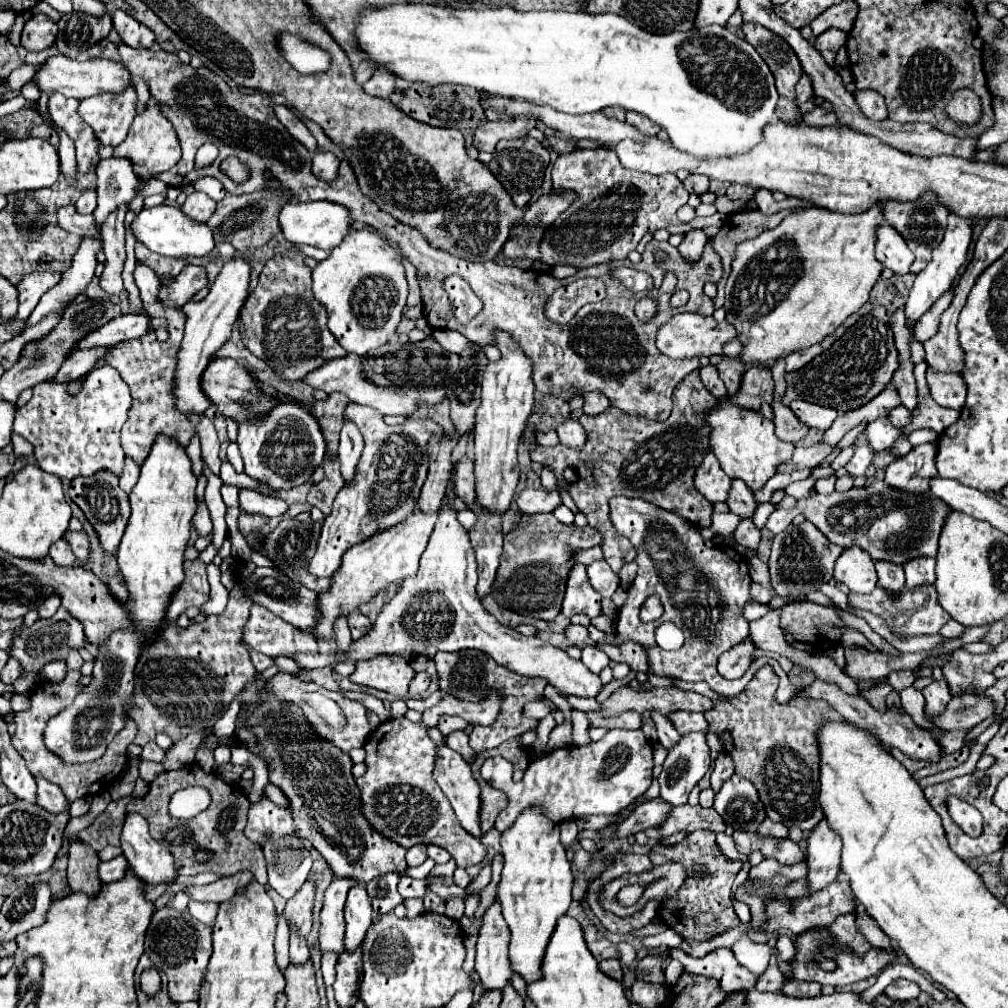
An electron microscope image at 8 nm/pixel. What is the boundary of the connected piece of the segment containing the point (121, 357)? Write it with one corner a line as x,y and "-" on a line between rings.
168,309
164,317
168,321
170,333
166,343
158,343
156,335
150,331
144,337
118,343
112,353
108,353
100,361
100,365
112,365
114,369
118,369
122,379
126,379
126,383
130,385
132,407
128,411
128,421
122,427
122,449
138,465
144,463
156,433
178,433
178,441
182,445
188,445
190,437
198,433
198,425
192,425
186,417
180,417
180,413
176,413
176,397
172,397
172,375
176,369
176,349
180,349
180,337
184,337
184,317
180,311
172,309

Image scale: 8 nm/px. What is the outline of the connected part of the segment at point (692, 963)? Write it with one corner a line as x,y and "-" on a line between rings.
680,948
671,949
670,957
680,961
684,965
684,971
714,977
718,979
720,987
726,993
740,991
740,989
752,989
756,985
756,977
736,961
732,949
714,949
706,957
691,958

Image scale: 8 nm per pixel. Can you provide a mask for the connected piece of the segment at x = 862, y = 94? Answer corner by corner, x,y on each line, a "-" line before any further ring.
862,89
862,91
854,91
854,99
866,117
870,117
874,121
882,121
888,117
886,103
884,103
884,97
880,97
880,93
872,93
870,89

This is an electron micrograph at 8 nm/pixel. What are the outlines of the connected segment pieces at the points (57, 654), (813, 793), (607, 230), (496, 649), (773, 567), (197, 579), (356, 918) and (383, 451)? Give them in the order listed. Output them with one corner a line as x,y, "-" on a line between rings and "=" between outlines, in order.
60,607
56,611
54,617
44,619
44,621
36,621
32,627
20,627
16,629
14,637
12,637
12,647
6,651
10,657
16,657
22,663
22,669
40,673
42,667
50,661
66,661
70,651
80,651
86,645
86,637
84,637
84,627
80,625
80,621
76,621
64,607
=
770,665
758,669
744,693
726,697
726,701
712,701
712,709
704,711
708,731
716,733
726,755
732,757
736,773
752,781
758,789
766,815
786,827
812,831
824,819
818,801
818,745
816,727
828,719
842,719
826,701
810,697
792,697
790,705
778,705
774,695
778,689
778,675
=
604,147
576,149
568,155
560,155
552,169
552,187
576,189
580,197
552,223
544,235
540,245
540,261
548,265
592,267
604,261
626,259
628,253
636,249
644,233
654,233
656,229
688,233
690,229
700,227
708,235
716,235
720,229
718,215
708,217
708,223
682,223
676,217
676,211
688,201
688,191
676,175
650,175
624,169
616,153
=
442,505
434,533
428,541
426,551
422,553
420,559
420,567
416,577
408,577
398,595
386,603
376,619
376,623
372,625
372,631
350,645
348,655
340,655
340,653
298,653
294,657
294,661
304,667
304,669
318,669
318,667
326,667
330,663
338,663
338,661
360,661
360,659
370,659
378,653
398,653
402,655
406,661
428,661
434,659
434,655
438,651
460,651
460,649
478,649
484,651
486,655
490,655
498,665
508,667
514,673
526,675
526,677
544,677
550,681
550,685
554,685
556,689
568,693
568,695
578,695
578,697
596,697
598,691
602,689
602,681
598,675
594,675
592,671
588,671
584,667
582,661
576,661
572,657
566,655
566,651
540,641
538,637
524,637
520,635
516,629
510,629
502,623
498,623
480,603
474,587
476,587
476,561
474,561
474,549
468,541
468,531
460,525
458,521
458,511
452,509
450,505
=
810,521
800,523
798,527
786,529
774,537
772,555
770,555
770,581
780,597
792,597
794,601
802,601
804,595
812,593
822,581
832,579
834,561
840,557
842,549
832,545
824,533
820,533
=
184,561
186,579
178,587
178,593
172,595
172,601
166,609
166,623
174,623
188,607
202,607
208,601
210,585
206,579
206,565
202,561
=
354,885
348,891
344,915
346,915
344,945
346,945
346,949
356,949
362,943
364,933
368,931
368,927
372,923
372,907
370,907
370,901
368,901
366,887
=
348,403
344,415
348,415
350,421
356,421
364,437
364,453
356,465
356,477
340,489
332,513
324,519
318,549
308,569
316,577
330,577
352,545
406,521
414,513
430,465
428,441
432,435
446,435
432,419
408,419
402,425
386,425
376,409
356,403

